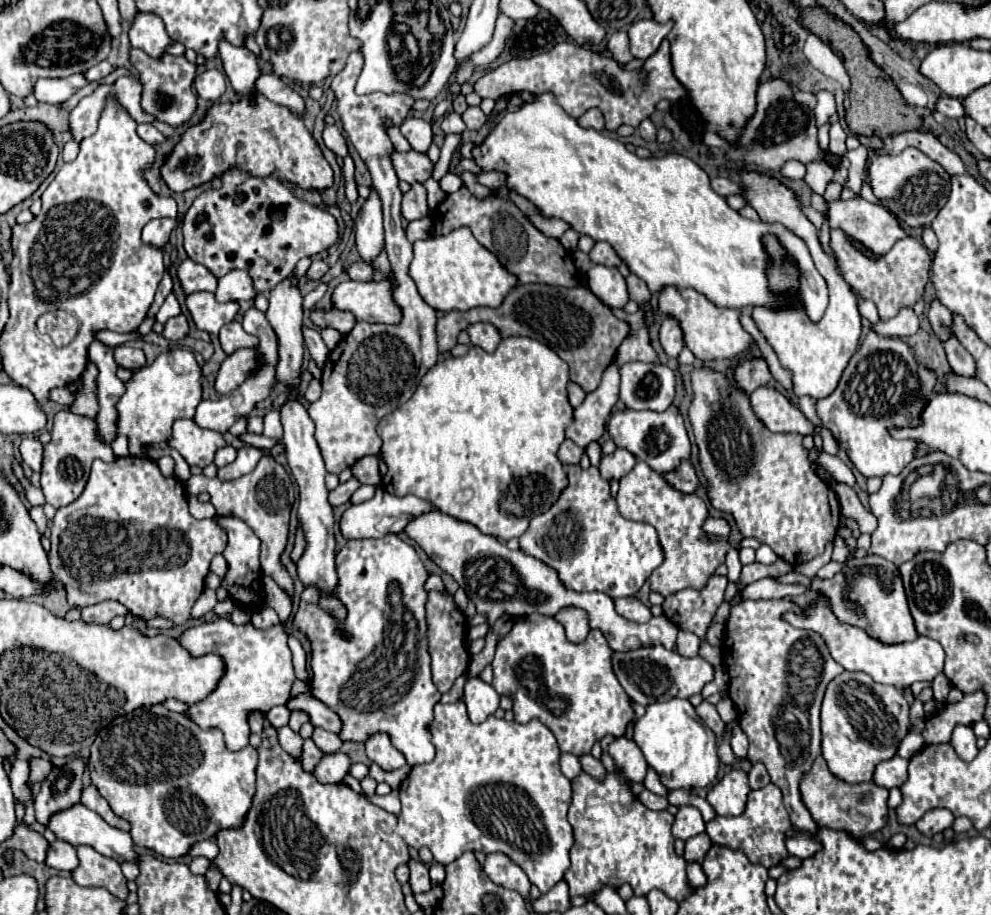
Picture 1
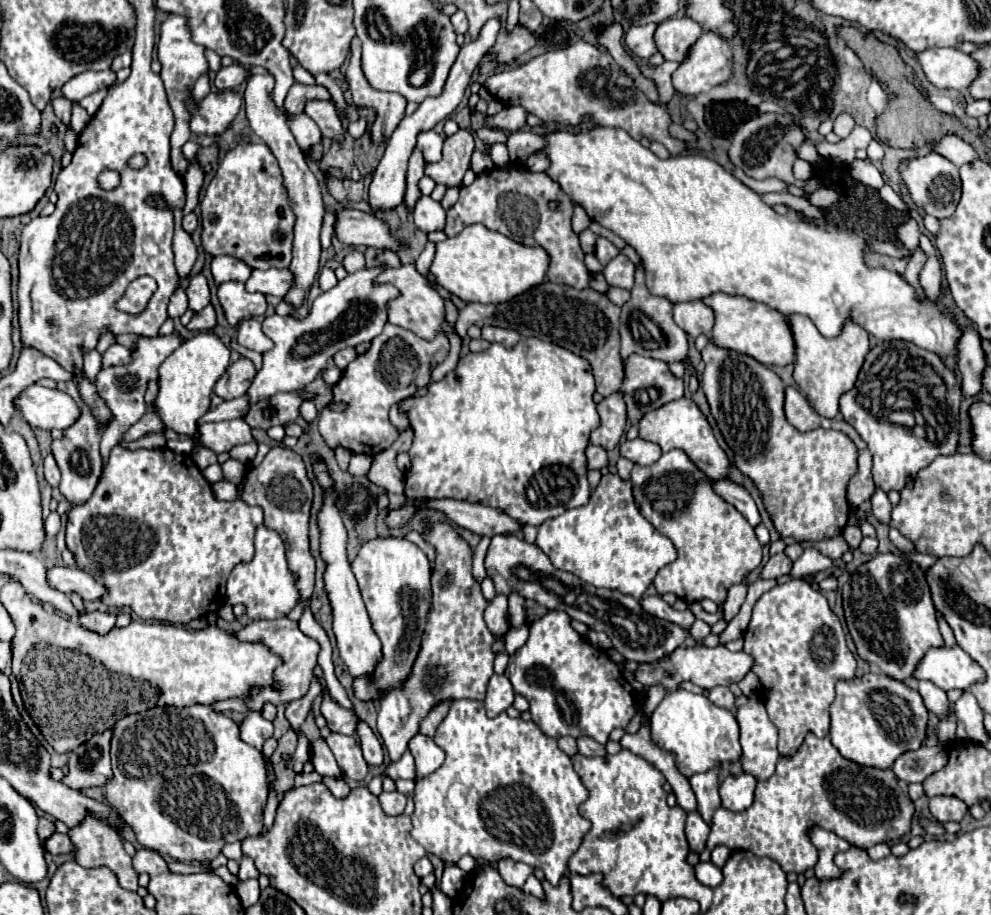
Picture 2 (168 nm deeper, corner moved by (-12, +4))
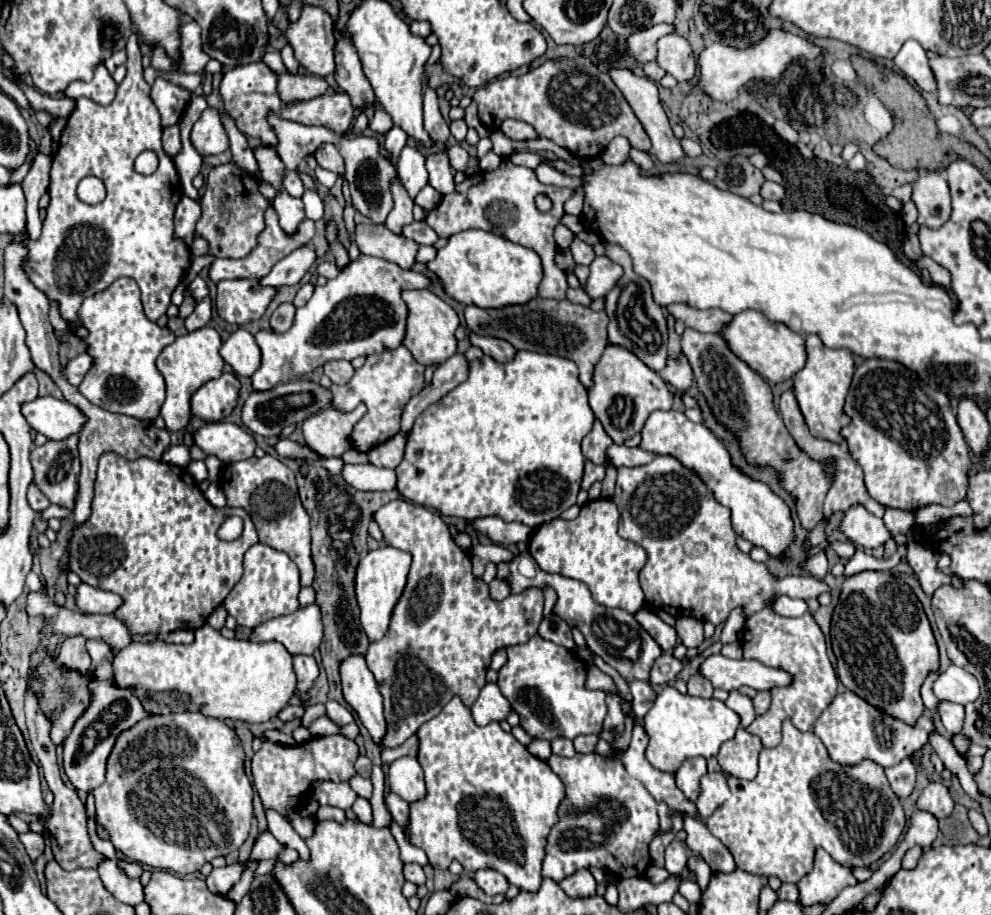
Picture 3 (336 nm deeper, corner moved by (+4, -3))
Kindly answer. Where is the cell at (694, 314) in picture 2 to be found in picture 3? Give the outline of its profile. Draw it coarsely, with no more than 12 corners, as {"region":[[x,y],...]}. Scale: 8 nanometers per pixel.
{"region":[[682,305],[666,309],[676,321],[700,333],[716,333],[732,319],[720,309]]}

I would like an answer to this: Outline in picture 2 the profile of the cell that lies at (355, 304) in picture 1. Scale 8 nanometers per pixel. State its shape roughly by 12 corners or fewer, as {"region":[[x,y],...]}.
{"region":[[386,268],[376,282],[402,292],[392,324],[424,340],[442,332],[446,300],[414,268]]}

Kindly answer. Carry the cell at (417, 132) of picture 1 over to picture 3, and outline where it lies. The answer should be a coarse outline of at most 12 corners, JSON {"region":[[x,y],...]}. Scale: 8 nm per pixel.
{"region":[[406,145],[396,165],[398,175],[414,199],[428,183],[424,155]]}

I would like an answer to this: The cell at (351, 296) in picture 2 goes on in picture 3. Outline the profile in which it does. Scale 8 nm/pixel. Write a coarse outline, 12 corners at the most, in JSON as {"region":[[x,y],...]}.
{"region":[[360,255],[288,331],[258,331],[254,391],[404,339],[428,277]]}

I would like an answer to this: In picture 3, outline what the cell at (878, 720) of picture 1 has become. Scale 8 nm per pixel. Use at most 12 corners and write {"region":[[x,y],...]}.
{"region":[[854,691],[814,723],[830,759],[892,767],[928,741],[928,713],[900,723]]}

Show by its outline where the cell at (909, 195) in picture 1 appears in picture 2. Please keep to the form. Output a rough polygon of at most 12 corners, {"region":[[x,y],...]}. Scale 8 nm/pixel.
{"region":[[938,152],[902,168],[914,204],[948,218],[960,200],[958,166]]}

